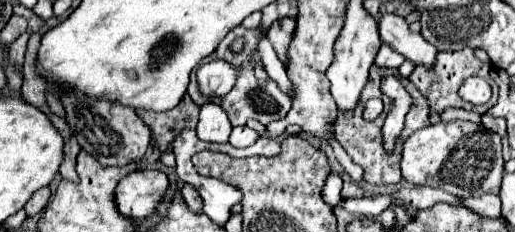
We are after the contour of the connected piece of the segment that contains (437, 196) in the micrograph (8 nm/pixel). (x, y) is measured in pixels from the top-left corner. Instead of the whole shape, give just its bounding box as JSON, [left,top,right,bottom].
[390,187,464,209]

